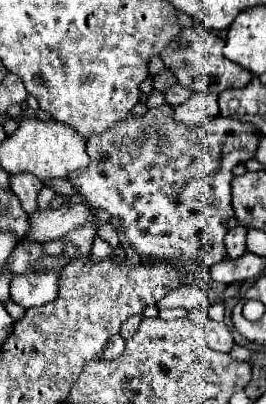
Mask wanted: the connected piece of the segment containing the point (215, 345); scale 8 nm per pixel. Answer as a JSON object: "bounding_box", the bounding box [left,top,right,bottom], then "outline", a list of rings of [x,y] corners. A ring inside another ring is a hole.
{"bounding_box":[204,321,234,353],"outline":[[[208,321],[204,327],[204,339],[206,345],[214,351],[222,351],[222,353],[230,353],[230,349],[234,347],[234,339],[230,329],[226,327],[226,323],[216,323],[216,321]]]}

